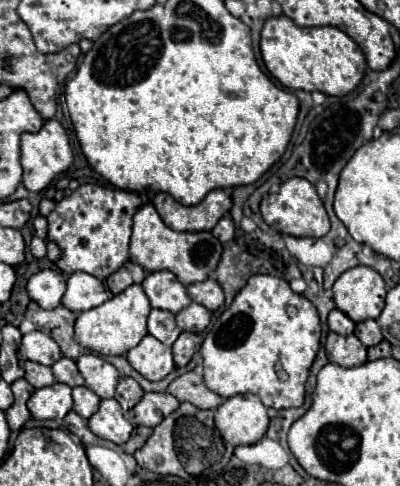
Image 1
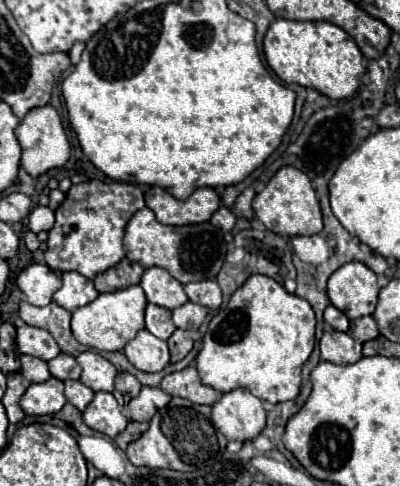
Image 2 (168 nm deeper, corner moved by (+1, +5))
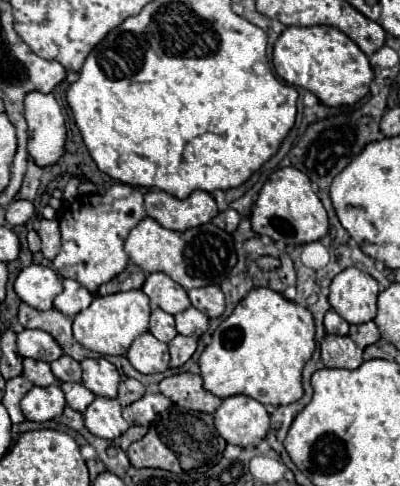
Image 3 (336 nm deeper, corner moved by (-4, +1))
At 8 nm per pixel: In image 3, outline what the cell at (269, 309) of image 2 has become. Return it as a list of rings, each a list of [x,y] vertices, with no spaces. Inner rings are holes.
[[[257,287],[237,303],[227,319],[223,319],[213,333],[213,341],[201,353],[199,369],[203,387],[221,399],[247,395],[263,405],[289,405],[303,397],[301,371],[313,351],[313,315],[303,305],[287,301],[277,291]]]

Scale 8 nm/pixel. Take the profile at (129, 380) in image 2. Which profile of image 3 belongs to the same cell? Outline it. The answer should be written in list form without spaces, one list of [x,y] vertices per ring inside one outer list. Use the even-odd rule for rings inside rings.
[[[125,377],[125,379],[121,381],[121,385],[119,385],[119,397],[117,397],[117,401],[121,403],[121,407],[127,407],[127,405],[131,405],[133,401],[141,399],[143,395],[145,395],[145,387],[143,387],[137,379]]]

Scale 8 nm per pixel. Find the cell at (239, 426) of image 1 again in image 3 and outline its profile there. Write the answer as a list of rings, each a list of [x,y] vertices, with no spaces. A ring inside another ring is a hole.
[[[233,395],[223,399],[215,411],[215,427],[231,445],[257,445],[269,431],[269,413],[265,405],[251,397]]]

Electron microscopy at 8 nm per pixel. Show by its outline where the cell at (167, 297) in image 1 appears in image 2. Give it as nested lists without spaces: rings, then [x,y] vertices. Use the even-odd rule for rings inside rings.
[[[148,267],[140,279],[140,287],[144,289],[148,303],[176,309],[188,301],[182,283],[178,283],[166,269],[162,267]]]

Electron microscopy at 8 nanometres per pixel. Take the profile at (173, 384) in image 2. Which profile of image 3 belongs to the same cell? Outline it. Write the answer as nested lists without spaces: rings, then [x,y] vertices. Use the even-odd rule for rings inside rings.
[[[179,373],[179,375],[163,379],[159,383],[159,391],[167,399],[171,399],[175,405],[193,409],[193,411],[213,413],[221,405],[221,399],[205,391],[201,377],[193,373]]]

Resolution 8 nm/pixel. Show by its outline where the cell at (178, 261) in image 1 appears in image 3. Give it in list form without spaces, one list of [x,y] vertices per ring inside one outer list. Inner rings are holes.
[[[145,217],[137,227],[131,229],[129,237],[125,239],[125,253],[145,273],[165,273],[185,289],[221,285],[221,281],[231,273],[231,267],[237,263],[233,237],[213,223],[205,223],[187,231],[169,231],[151,217]]]

